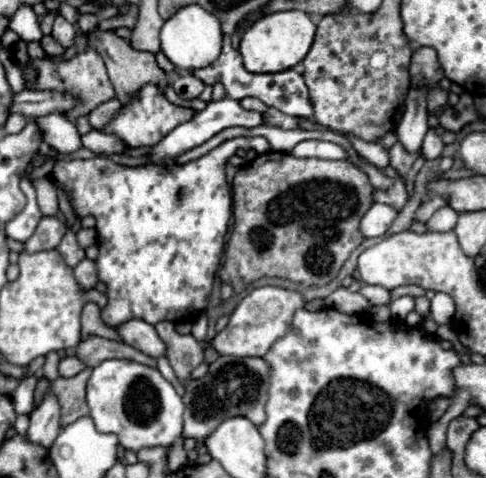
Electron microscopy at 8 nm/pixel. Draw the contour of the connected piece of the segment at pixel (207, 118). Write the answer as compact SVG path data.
M223 98L219 102L209 102L205 110L197 112L191 120L179 124L175 130L171 130L157 146L153 146L153 156L151 156L151 162L153 164L171 164L175 156L195 148L195 146L201 146L203 142L207 142L209 138L213 138L215 134L219 134L221 130L229 128L229 126L245 126L245 128L255 128L255 126L261 126L263 124L263 114L259 112L247 112L241 108L241 104L237 100L231 100L231 98Z

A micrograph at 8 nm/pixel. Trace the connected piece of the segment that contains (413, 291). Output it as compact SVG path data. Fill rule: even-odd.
M415 284L399 286L399 288L391 290L391 298L393 298L393 300L399 298L399 296L413 296L413 298L417 298L417 296L425 296L425 290L423 290L421 286L415 286Z

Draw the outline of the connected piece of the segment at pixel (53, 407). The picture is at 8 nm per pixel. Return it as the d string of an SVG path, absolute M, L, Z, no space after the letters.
M47 394L39 408L31 414L31 424L27 430L27 440L49 448L61 430L61 404L55 394Z

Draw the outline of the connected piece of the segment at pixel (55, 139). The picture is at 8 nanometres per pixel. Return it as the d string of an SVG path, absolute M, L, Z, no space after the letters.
M47 114L43 118L37 118L37 124L43 132L43 140L59 154L73 154L83 148L75 124L67 120L65 114Z

